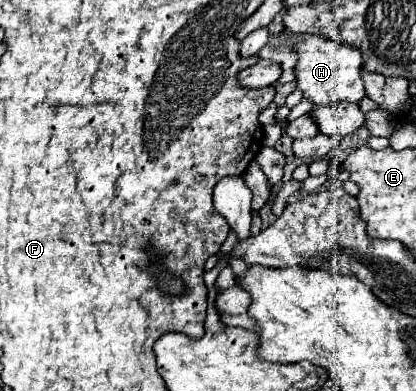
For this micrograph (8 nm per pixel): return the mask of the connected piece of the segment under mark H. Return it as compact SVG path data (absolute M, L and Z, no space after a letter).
M289 31L275 33L269 41L275 45L289 45L297 53L299 59L293 67L297 89L301 89L303 95L311 99L315 105L331 105L339 101L359 103L365 97L365 87L361 79L363 59L355 47L337 43L323 35L295 35Z

